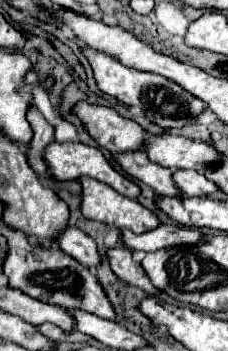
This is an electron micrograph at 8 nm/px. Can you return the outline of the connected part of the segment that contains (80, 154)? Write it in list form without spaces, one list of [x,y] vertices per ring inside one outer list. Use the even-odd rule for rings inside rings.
[[[54,141],[52,145],[48,145],[48,149],[44,151],[44,161],[48,161],[48,169],[50,169],[50,177],[54,177],[56,181],[74,181],[74,179],[80,179],[80,177],[92,177],[96,181],[102,181],[106,185],[110,185],[112,189],[116,189],[118,193],[122,193],[124,197],[138,197],[140,195],[140,189],[134,181],[130,181],[128,177],[120,175],[108,161],[106,157],[100,153],[100,149],[96,147],[90,147],[90,145],[84,145],[80,141],[74,141],[74,143],[58,143]]]

